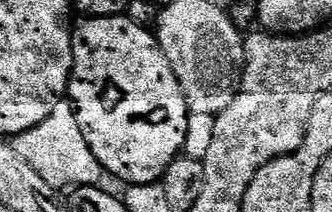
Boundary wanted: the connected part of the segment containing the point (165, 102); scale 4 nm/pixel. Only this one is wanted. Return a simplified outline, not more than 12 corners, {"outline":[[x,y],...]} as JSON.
{"outline":[[128,16],[73,27],[69,101],[122,184],[158,182],[190,109]]}

